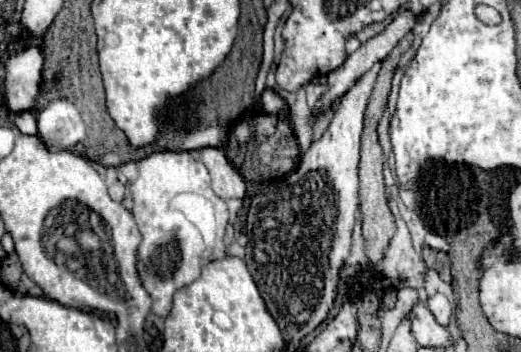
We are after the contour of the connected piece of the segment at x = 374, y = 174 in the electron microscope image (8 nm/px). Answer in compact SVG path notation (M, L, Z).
M407 33L397 47L391 51L391 55L383 61L383 67L379 71L373 95L369 99L367 111L365 111L365 129L363 129L363 137L361 137L361 163L359 163L359 211L361 211L361 221L363 221L363 239L365 239L365 255L369 259L369 263L379 263L385 257L385 249L389 247L389 241L395 233L395 219L389 213L387 207L387 193L385 193L385 181L383 181L383 165L385 165L385 157L383 157L383 149L379 145L377 139L377 125L383 117L385 105L387 105L387 97L391 91L391 79L393 79L393 71L401 59L401 55L409 49L413 41L413 33Z

